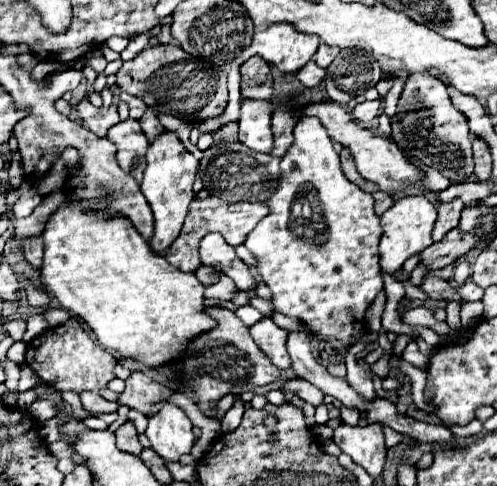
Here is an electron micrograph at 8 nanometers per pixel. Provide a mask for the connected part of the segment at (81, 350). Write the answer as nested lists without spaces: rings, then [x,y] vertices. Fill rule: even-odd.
[[[75,318],[65,322],[63,326],[51,328],[29,342],[27,346],[27,360],[29,368],[37,372],[37,376],[49,382],[57,390],[73,390],[73,392],[93,392],[95,386],[107,386],[113,380],[113,368],[117,360],[103,350],[83,328],[83,324]]]

